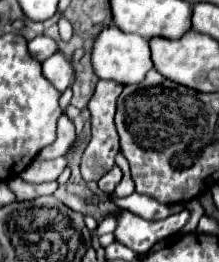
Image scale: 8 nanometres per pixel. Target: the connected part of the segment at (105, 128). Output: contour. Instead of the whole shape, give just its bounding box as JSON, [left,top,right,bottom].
[80,80,122,182]

